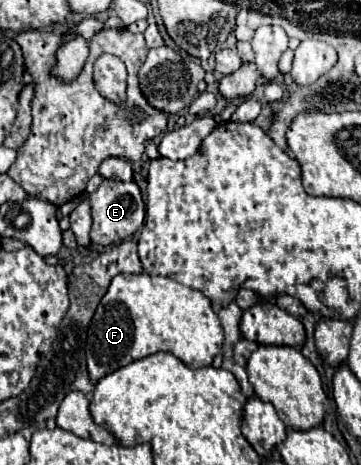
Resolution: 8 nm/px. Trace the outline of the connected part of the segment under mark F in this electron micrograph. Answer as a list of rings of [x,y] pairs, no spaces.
[[[120,273],[112,279],[88,329],[86,363],[90,383],[96,385],[116,369],[158,351],[176,355],[190,369],[208,367],[222,351],[222,343],[224,331],[218,315],[198,289],[186,287],[168,277]]]

